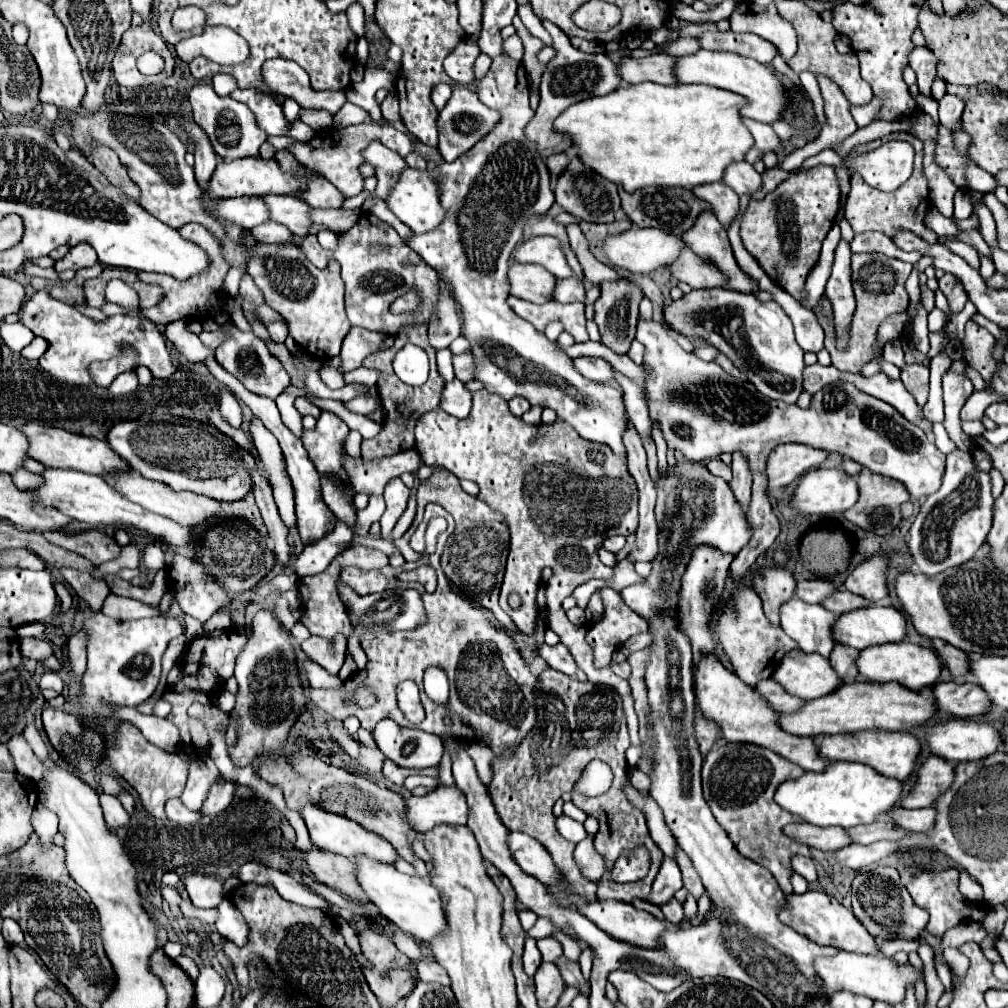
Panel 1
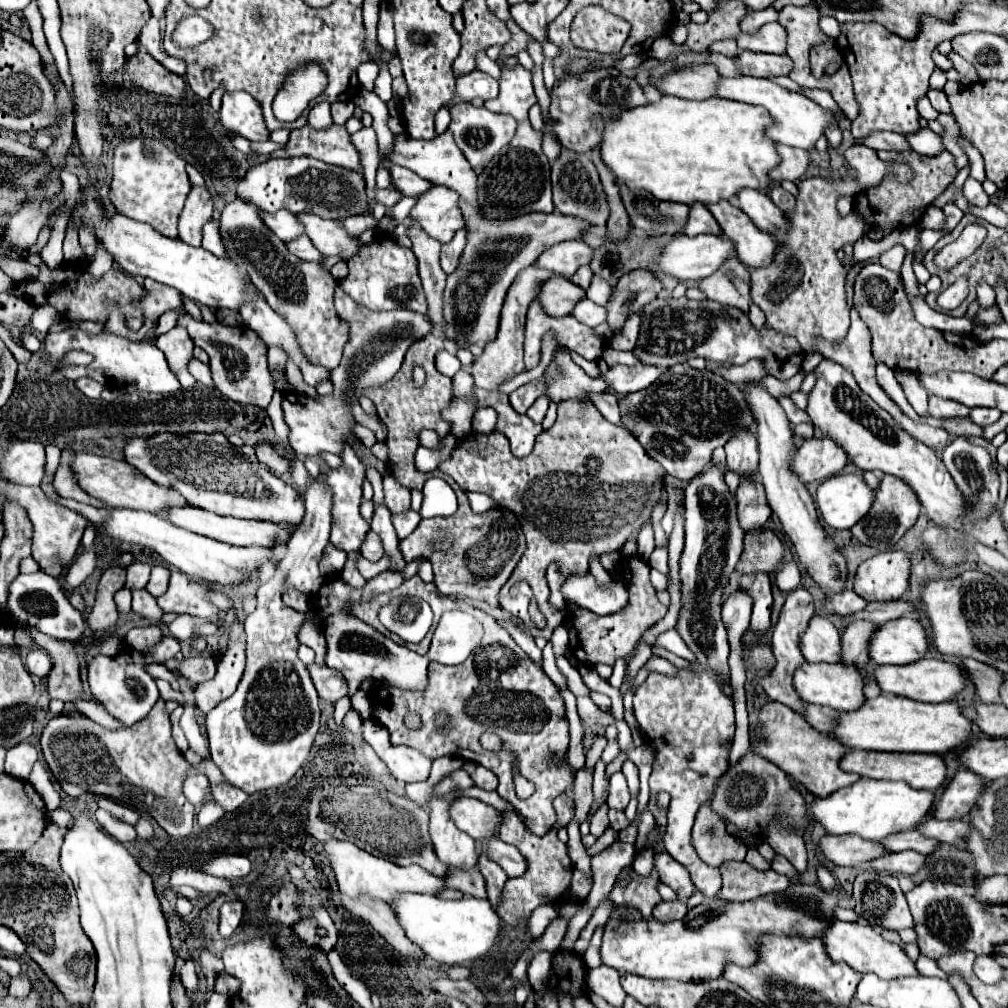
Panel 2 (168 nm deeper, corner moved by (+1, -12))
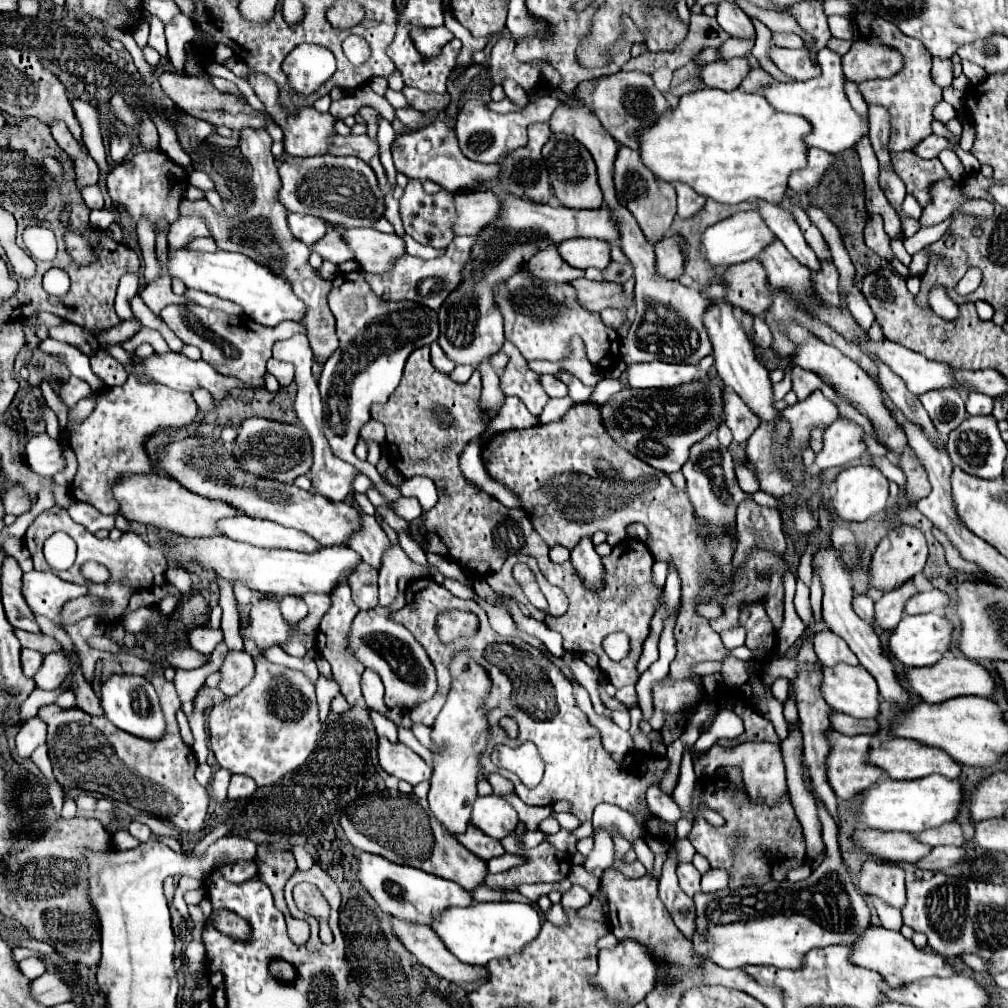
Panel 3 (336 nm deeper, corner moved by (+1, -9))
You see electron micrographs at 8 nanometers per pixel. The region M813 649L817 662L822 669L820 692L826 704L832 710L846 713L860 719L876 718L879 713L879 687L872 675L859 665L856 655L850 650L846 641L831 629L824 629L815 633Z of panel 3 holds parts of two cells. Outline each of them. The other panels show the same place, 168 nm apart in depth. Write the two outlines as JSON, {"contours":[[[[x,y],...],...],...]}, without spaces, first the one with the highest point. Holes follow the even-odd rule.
{"contours":[[[[824,629],[815,633],[813,649],[816,652],[817,662],[823,667],[834,667],[836,664],[859,664],[858,657],[850,650],[846,641],[831,629]]],[[[861,665],[823,667],[820,692],[832,710],[860,719],[879,713],[879,687]]]]}

